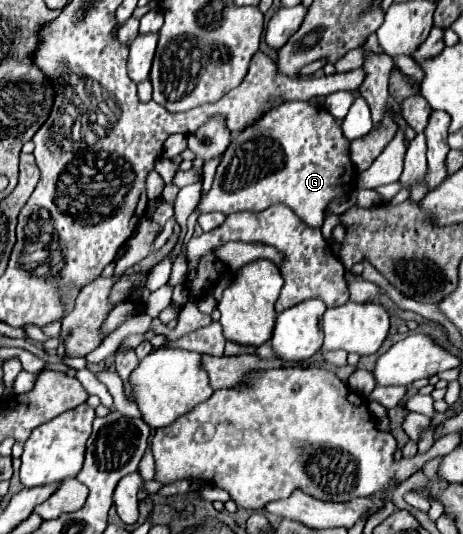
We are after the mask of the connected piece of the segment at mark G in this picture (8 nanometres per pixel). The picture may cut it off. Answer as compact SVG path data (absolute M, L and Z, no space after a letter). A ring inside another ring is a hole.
M292 102L282 104L274 110L270 110L264 118L260 118L256 124L248 126L244 132L238 132L232 144L228 146L228 152L222 156L212 188L200 198L198 202L198 214L204 212L240 212L240 210L252 210L260 212L272 204L284 204L296 212L296 216L312 228L320 228L324 222L326 208L338 198L346 196L356 188L356 168L350 158L350 142L342 134L342 120L334 118L326 108L322 106L310 106L308 102Z

